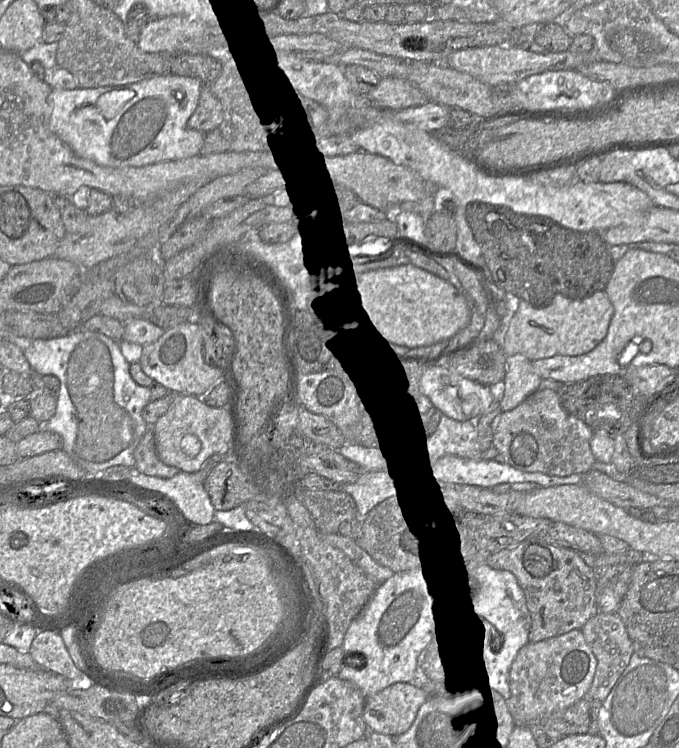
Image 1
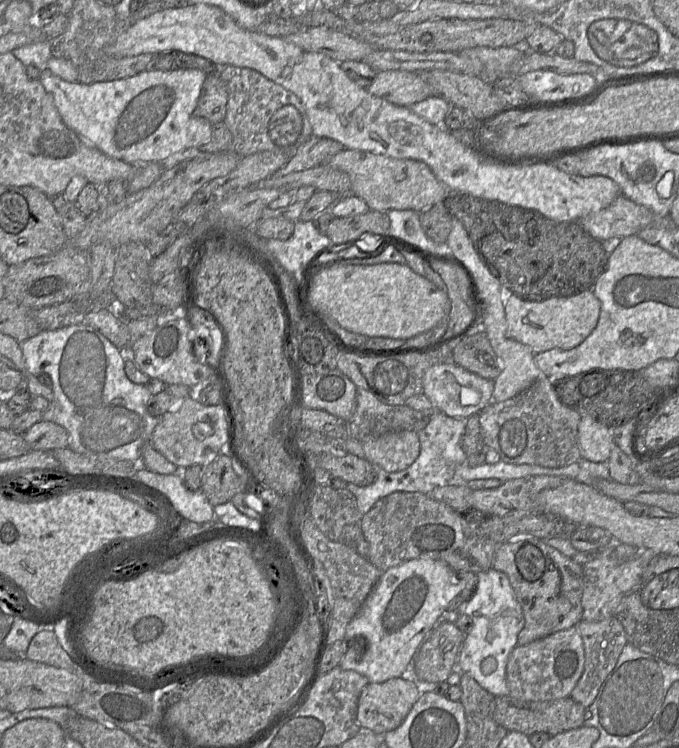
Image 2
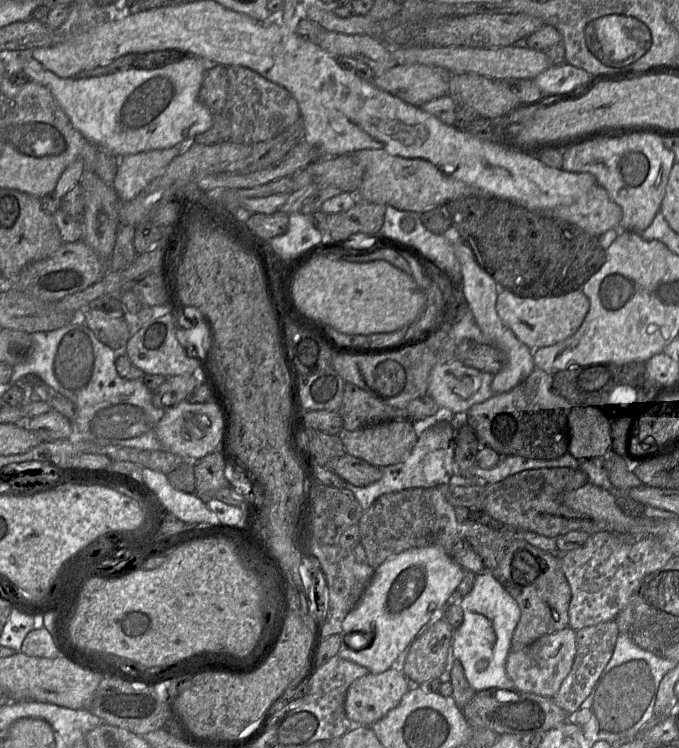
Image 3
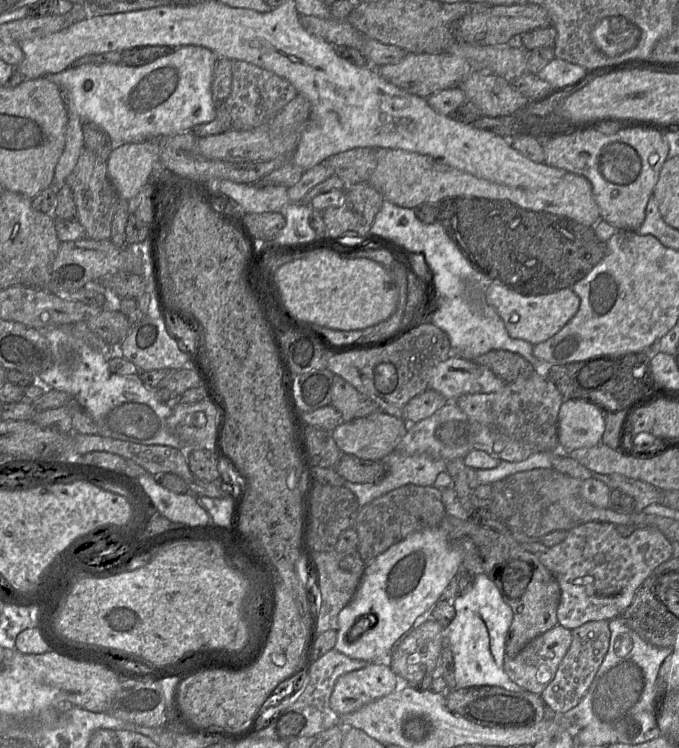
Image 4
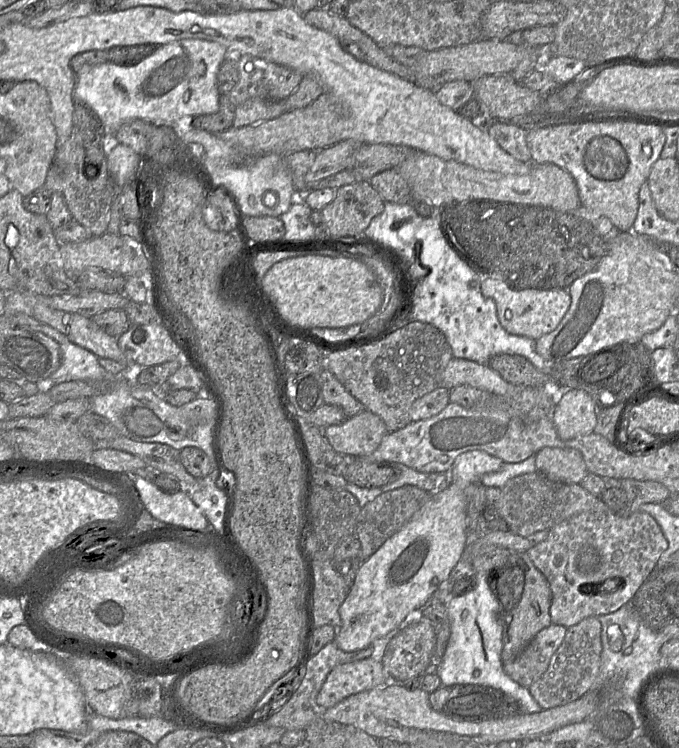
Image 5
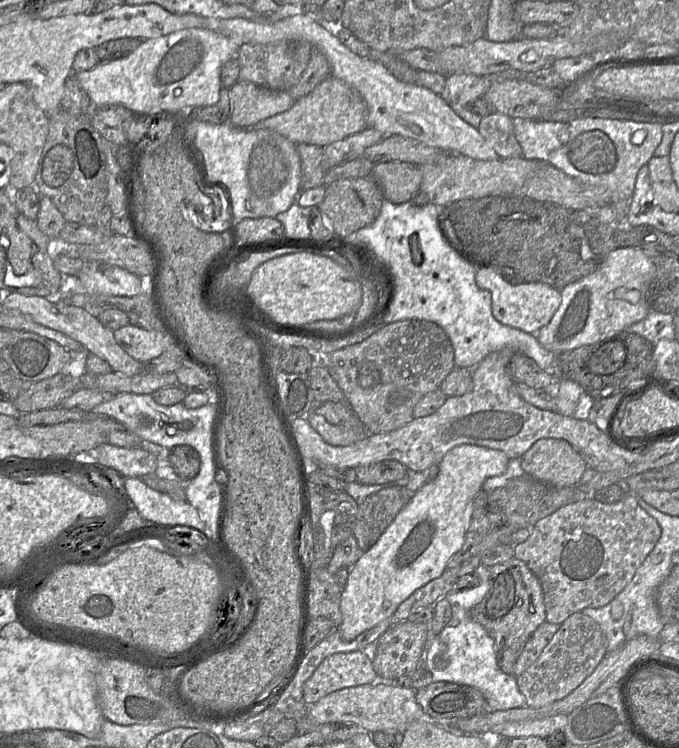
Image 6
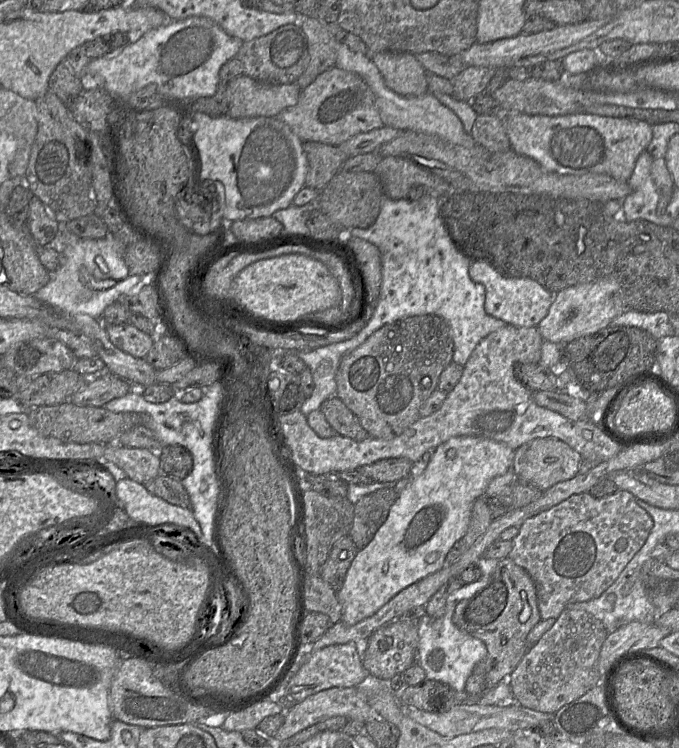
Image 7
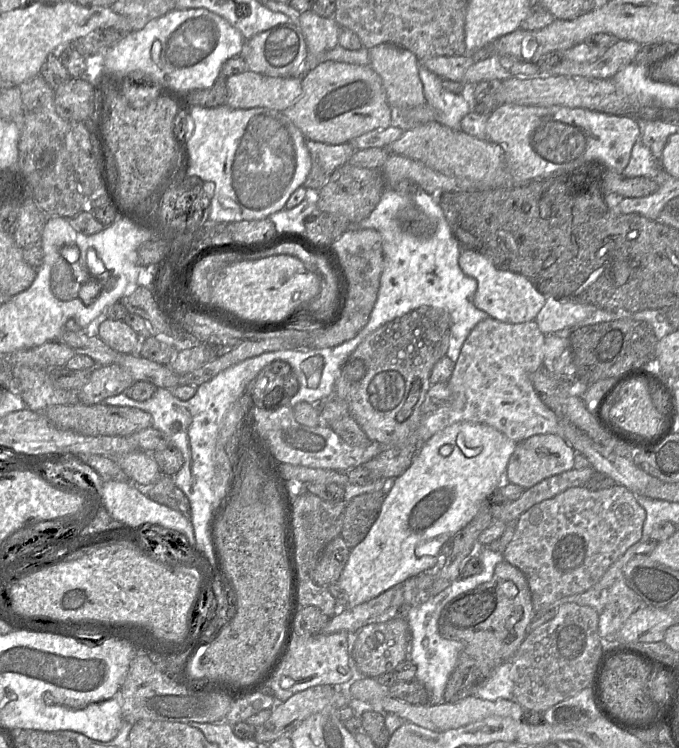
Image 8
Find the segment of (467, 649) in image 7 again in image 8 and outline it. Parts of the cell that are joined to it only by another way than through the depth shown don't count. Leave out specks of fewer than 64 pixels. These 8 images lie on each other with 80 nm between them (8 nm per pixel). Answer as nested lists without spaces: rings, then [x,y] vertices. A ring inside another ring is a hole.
[[[479,546],[475,552],[482,563],[482,571],[478,574],[461,577],[453,581],[447,588],[429,598],[420,605],[413,606],[407,613],[406,621],[410,630],[410,658],[416,666],[415,681],[421,683],[428,692],[428,704],[439,705],[444,702],[447,682],[456,667],[463,644],[458,640],[444,638],[438,631],[438,618],[445,605],[454,597],[491,580],[495,567],[504,560],[503,553],[493,551],[488,546]]]

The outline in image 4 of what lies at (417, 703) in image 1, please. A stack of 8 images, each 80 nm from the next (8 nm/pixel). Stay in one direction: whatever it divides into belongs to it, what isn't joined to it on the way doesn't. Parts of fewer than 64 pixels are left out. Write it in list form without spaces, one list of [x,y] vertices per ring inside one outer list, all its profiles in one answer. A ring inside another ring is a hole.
[[[390,656],[381,662],[368,663],[366,667],[346,673],[336,681],[330,697],[330,706],[338,715],[357,711],[364,705],[395,691],[397,675],[390,668]]]

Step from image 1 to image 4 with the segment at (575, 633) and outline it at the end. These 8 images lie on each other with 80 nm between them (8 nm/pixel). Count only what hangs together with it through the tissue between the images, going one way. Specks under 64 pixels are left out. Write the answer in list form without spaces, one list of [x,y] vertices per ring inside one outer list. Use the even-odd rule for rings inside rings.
[[[558,624],[529,642],[516,656],[506,658],[504,671],[523,690],[540,695],[553,680],[571,643],[571,630]]]

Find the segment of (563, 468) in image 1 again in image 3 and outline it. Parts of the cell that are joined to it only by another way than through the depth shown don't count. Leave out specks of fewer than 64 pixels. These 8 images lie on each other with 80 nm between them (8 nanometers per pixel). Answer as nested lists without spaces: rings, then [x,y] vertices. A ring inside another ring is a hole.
[[[535,368],[521,384],[512,390],[494,394],[488,400],[473,405],[462,417],[476,433],[482,445],[498,452],[502,457],[521,456],[530,459],[556,459],[568,453],[569,430],[568,415],[573,405],[553,389],[552,375]]]

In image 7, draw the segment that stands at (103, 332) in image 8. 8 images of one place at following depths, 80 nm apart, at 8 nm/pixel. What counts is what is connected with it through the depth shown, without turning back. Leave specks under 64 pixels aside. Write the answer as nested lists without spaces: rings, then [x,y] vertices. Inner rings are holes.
[[[131,324],[106,325],[110,341],[120,350],[137,358],[144,358],[154,339]]]

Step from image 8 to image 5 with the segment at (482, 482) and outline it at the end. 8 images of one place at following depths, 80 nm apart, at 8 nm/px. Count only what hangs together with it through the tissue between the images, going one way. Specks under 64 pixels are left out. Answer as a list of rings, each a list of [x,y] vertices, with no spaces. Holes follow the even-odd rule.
[[[482,450],[467,451],[457,456],[449,470],[448,486],[436,494],[431,494],[429,501],[397,533],[361,563],[348,595],[339,608],[341,627],[334,642],[341,650],[354,652],[369,647],[375,640],[397,629],[410,612],[426,605],[440,584],[449,578],[451,570],[470,542],[466,487],[473,482],[480,481],[484,474],[497,471],[503,463],[500,458]]]

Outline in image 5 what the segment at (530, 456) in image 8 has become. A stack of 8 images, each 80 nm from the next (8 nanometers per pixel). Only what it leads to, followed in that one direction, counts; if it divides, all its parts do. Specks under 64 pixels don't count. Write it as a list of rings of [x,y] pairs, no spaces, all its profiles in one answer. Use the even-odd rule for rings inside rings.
[[[544,447],[535,459],[537,471],[554,481],[580,484],[589,473],[582,454],[574,448]]]

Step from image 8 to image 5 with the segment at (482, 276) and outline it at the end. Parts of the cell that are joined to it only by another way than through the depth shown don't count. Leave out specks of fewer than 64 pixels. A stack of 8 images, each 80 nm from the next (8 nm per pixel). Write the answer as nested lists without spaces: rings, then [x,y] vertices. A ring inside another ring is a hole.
[[[483,276],[482,294],[496,303],[497,315],[503,328],[511,334],[539,339],[554,331],[571,305],[569,289],[524,289],[514,290],[500,278]]]

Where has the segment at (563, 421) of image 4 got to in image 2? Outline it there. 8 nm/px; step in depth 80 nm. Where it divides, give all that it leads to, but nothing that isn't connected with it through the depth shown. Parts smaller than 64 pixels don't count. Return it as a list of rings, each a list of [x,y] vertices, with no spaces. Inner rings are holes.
[[[581,416],[578,425],[578,442],[583,459],[607,462],[614,445],[612,429],[591,416]]]

